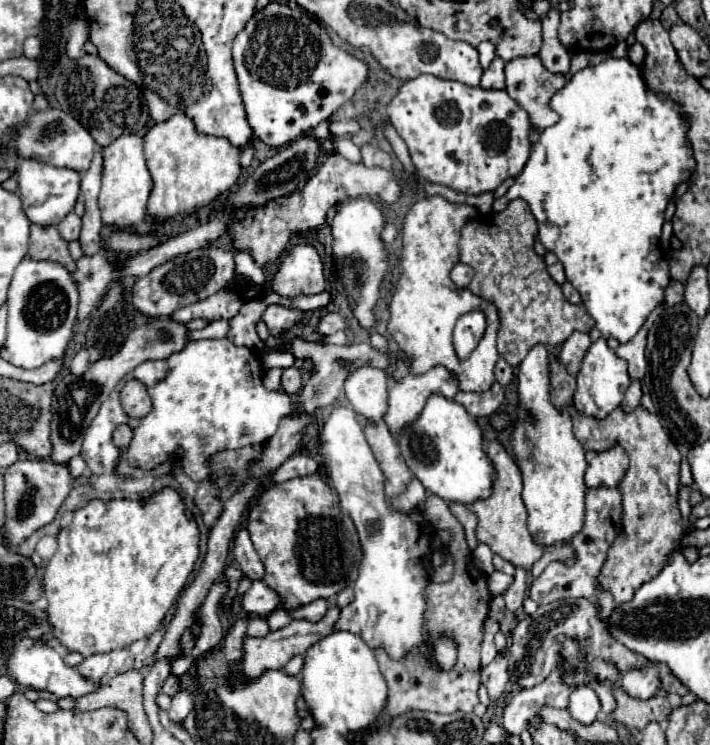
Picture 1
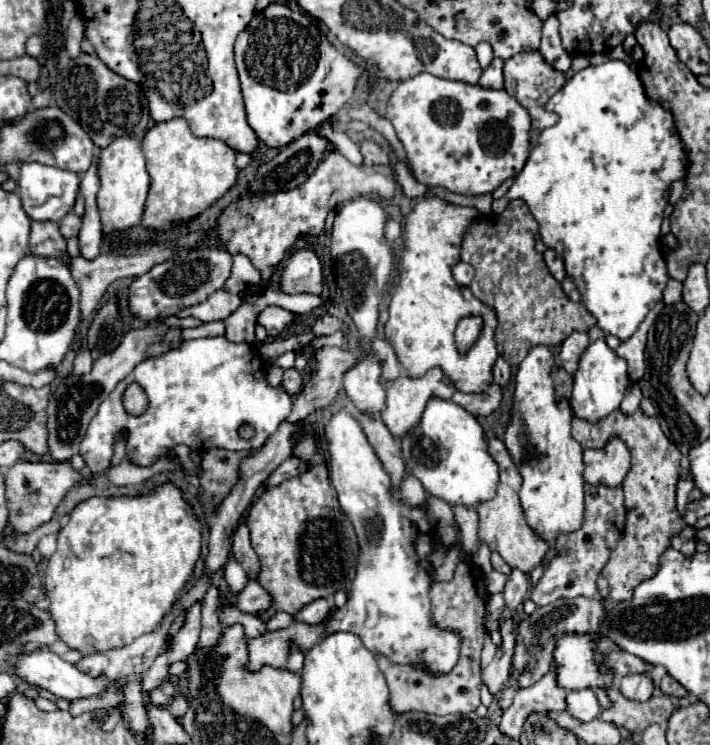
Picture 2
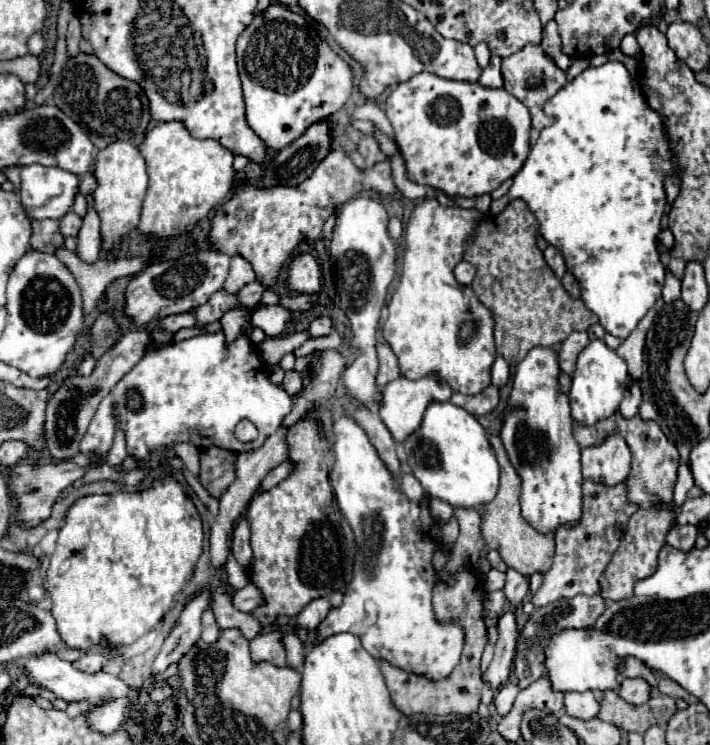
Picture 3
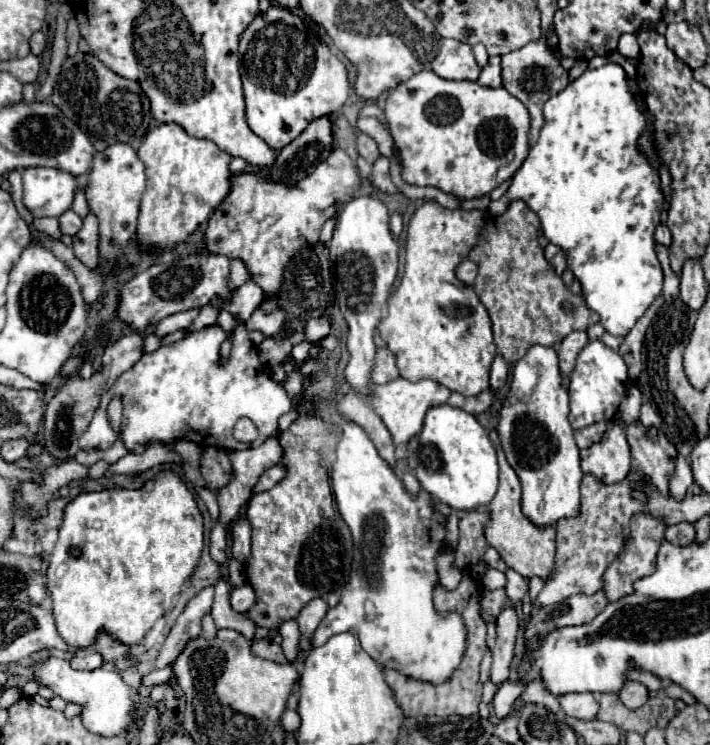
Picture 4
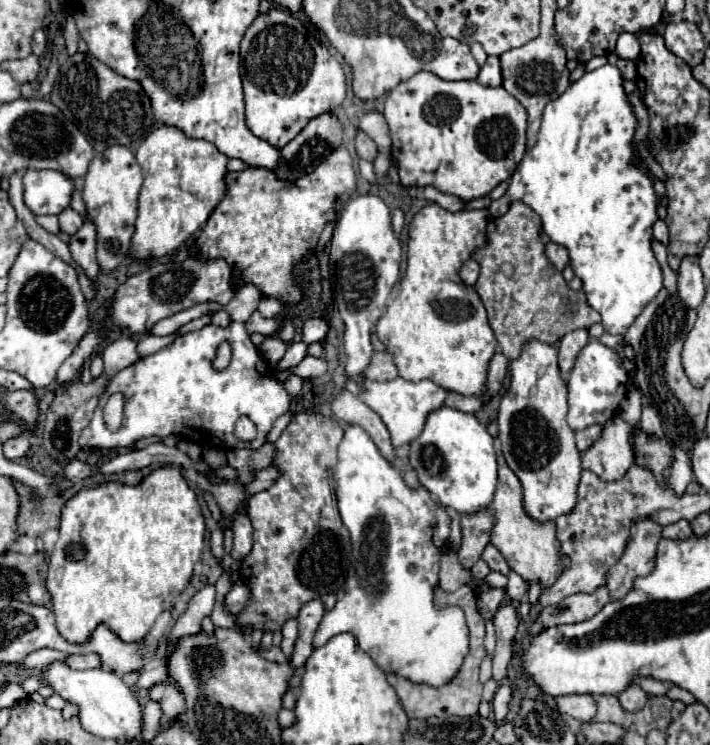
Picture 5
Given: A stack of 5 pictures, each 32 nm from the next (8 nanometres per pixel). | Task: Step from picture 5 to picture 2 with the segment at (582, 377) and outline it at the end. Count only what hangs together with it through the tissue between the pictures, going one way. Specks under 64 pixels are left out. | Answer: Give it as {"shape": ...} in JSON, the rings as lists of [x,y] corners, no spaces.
{"shape":[[[604,340],[590,342],[590,346],[580,356],[578,370],[574,374],[574,388],[570,396],[572,414],[586,422],[598,422],[606,418],[620,406],[628,386],[630,386],[630,378],[626,372],[626,360],[622,360],[612,348],[608,348]]]}

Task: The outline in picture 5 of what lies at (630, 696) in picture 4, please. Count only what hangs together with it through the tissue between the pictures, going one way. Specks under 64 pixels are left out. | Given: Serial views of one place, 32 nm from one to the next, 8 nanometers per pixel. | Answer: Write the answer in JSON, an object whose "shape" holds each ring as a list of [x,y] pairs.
{"shape":[[[630,684],[630,686],[618,696],[618,700],[620,700],[620,704],[622,704],[624,710],[628,710],[628,712],[638,712],[638,710],[642,710],[642,708],[646,706],[648,694],[646,694],[638,684]]]}

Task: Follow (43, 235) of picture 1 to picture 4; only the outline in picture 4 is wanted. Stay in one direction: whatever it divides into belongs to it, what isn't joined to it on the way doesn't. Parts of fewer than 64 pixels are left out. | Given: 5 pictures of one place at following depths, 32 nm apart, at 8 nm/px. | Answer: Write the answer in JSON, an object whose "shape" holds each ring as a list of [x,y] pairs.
{"shape":[[[34,218],[34,226],[54,238],[60,238],[60,228],[58,228],[58,218]]]}

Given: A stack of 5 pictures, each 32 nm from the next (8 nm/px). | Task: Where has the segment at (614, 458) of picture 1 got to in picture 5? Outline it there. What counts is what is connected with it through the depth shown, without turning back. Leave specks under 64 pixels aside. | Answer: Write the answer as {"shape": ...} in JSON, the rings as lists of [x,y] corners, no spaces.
{"shape":[[[614,416],[602,428],[600,438],[582,452],[582,468],[596,472],[602,480],[620,480],[634,462],[634,424]]]}

